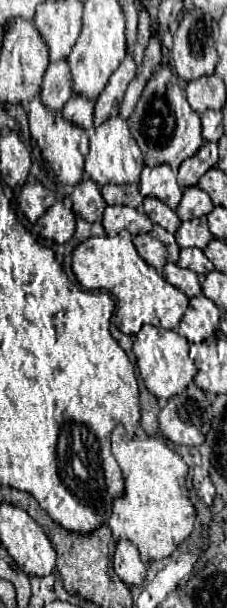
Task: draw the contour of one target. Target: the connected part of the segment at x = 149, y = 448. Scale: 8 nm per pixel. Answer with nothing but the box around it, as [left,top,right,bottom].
[108,424,196,562]

